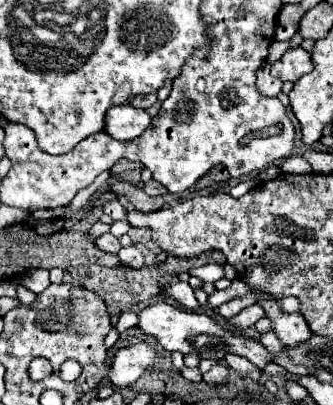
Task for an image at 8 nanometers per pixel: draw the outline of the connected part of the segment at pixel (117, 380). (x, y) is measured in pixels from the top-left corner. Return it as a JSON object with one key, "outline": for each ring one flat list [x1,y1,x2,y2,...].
{"outline":[[145,342,121,348,109,366,107,378,109,378,111,386,115,386,115,388,131,386,151,366,155,356,157,356,155,348]]}

